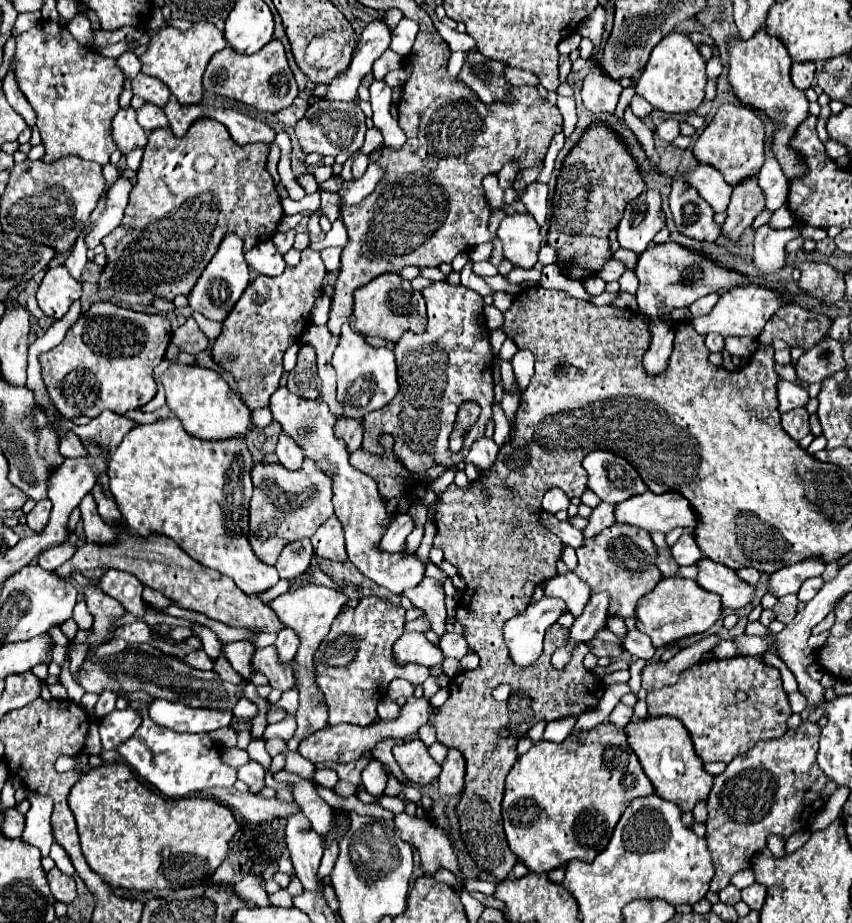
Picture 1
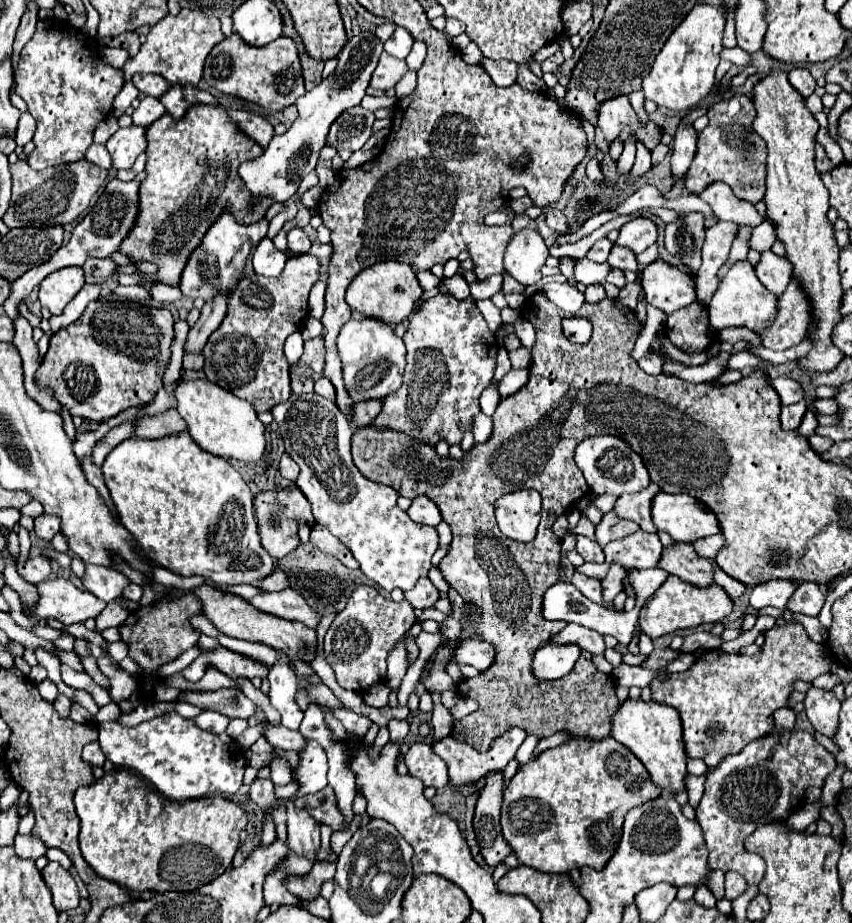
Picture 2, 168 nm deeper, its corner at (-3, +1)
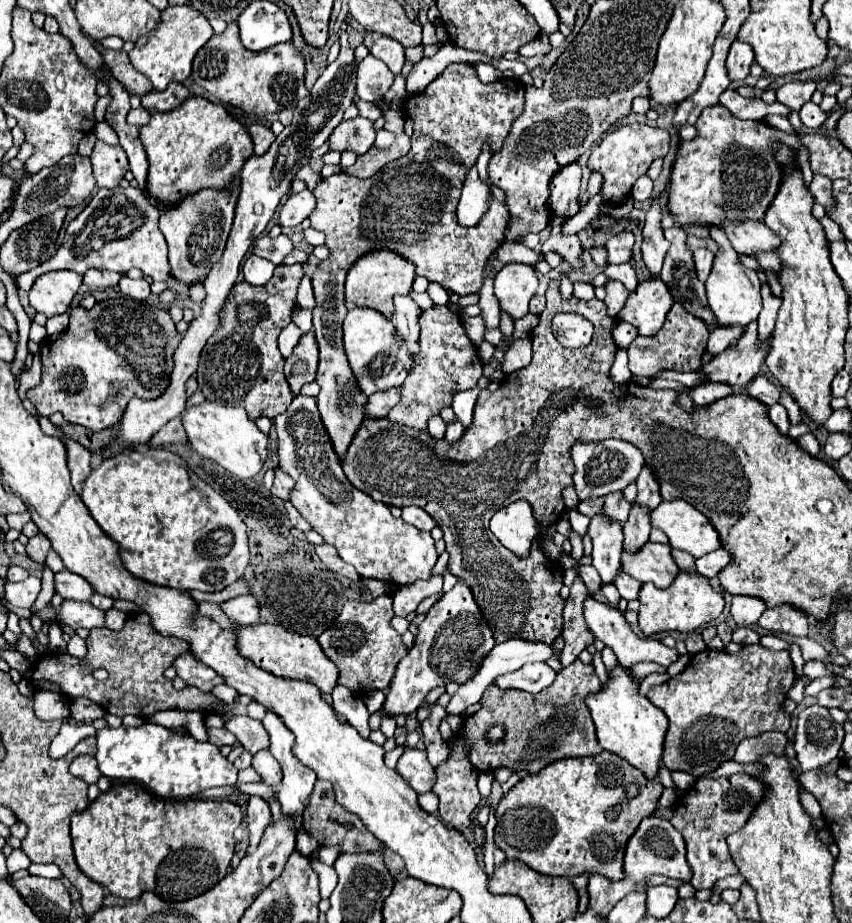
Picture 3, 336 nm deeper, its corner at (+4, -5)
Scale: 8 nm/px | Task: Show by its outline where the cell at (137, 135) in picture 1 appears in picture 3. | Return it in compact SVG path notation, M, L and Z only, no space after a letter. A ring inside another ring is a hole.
M96 141L94 151L90 153L92 173L98 187L114 189L124 179L128 171L128 159L120 147L110 147L104 141Z

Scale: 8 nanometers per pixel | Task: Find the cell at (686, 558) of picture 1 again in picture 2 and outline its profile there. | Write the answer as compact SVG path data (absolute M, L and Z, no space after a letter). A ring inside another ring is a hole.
M711 535L711 537L703 537L703 539L697 539L691 543L695 553L699 557L705 557L705 559L715 559L719 547L723 547L723 537L721 535Z

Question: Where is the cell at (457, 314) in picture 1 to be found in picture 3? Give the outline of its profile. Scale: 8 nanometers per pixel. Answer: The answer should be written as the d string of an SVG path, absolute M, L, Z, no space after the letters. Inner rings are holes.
M434 307L420 315L420 355L414 357L414 369L408 373L402 389L402 399L388 413L390 421L412 429L426 429L428 419L438 415L444 405L450 405L456 389L472 389L482 377L482 363L476 347L468 341L460 317L448 307Z

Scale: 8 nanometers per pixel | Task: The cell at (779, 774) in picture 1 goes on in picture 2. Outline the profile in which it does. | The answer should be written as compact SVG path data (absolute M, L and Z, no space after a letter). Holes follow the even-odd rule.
M781 729L779 733L759 737L743 751L727 755L719 767L709 771L705 779L705 795L695 809L697 823L703 829L709 849L709 865L723 873L737 871L749 885L759 885L765 865L761 857L751 855L745 849L745 837L761 825L787 821L787 817L803 805L805 791L809 787L823 787L835 767L833 753L819 745L811 733L797 729Z

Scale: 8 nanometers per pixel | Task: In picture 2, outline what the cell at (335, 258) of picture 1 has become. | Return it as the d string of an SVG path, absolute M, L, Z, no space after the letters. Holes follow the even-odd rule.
M313 243L313 247L309 249L309 253L315 255L315 257L319 257L321 263L323 263L323 267L325 267L329 263L331 255L333 255L333 245L331 243Z

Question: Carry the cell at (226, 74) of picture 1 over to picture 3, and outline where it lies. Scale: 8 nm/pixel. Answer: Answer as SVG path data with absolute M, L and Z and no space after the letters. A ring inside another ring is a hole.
M230 23L224 33L212 35L210 41L200 49L200 53L196 53L192 63L192 79L212 99L234 105L254 115L294 109L300 99L308 97L310 91L304 85L304 71L304 57L292 43L280 43L260 53L244 49L236 23Z

